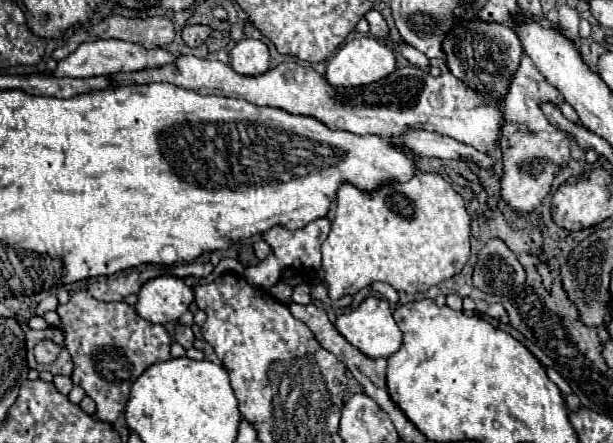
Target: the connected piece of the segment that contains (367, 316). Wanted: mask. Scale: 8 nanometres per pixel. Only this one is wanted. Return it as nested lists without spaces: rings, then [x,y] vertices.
[[[366,297],[356,309],[348,309],[336,319],[336,329],[350,341],[356,349],[360,349],[364,355],[378,359],[378,357],[390,357],[394,351],[402,345],[402,331],[398,329],[390,305],[386,299],[380,297]]]

